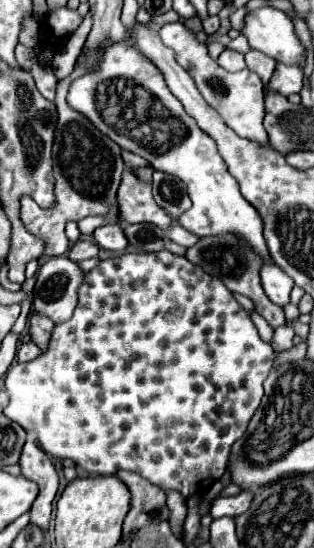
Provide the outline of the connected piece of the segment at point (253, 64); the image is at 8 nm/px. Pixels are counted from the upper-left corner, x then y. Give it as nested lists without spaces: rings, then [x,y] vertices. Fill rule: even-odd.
[[[250,50],[246,54],[246,68],[256,72],[264,84],[268,84],[268,80],[272,78],[272,72],[274,72],[274,66],[276,66],[276,60],[258,52],[258,50]]]

